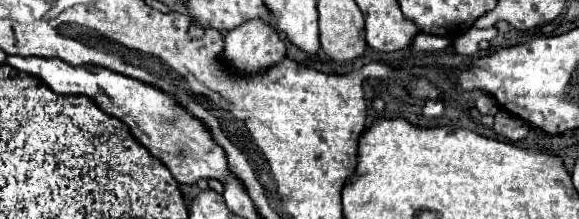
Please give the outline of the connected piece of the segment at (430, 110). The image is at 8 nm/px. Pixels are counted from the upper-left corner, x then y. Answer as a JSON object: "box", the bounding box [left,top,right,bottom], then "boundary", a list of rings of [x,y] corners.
{"box":[422,102,444,118],"boundary":[[[426,102],[422,108],[424,118],[440,118],[444,116],[444,106],[440,102]]]}

